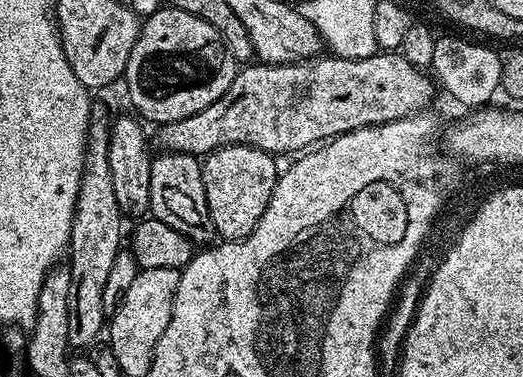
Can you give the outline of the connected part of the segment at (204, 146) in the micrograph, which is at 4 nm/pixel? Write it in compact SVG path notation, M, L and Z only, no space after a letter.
M384 50L364 59L323 58L305 59L298 63L256 62L255 67L236 70L229 89L225 89L213 105L205 105L205 109L201 109L201 113L193 113L193 117L162 124L156 130L159 132L153 135L154 142L156 139L160 148L168 151L181 151L196 157L206 157L218 147L228 147L234 143L243 143L282 157L290 151L306 152L337 135L344 135L346 131L356 131L378 123L395 123L407 115L422 112L431 94L437 91L432 76L424 68L415 67L402 53L394 50Z

